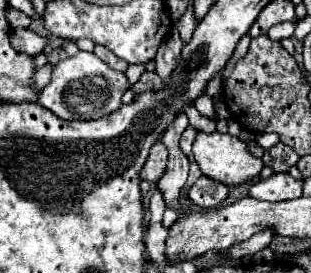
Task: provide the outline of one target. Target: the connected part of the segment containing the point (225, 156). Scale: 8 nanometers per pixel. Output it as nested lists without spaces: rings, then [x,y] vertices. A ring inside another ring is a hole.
[[[199,131],[197,139],[193,141],[193,157],[199,163],[199,169],[203,175],[215,181],[221,181],[225,185],[245,183],[247,179],[259,175],[259,171],[263,169],[263,161],[253,157],[247,151],[247,145],[243,141],[239,141],[237,137],[231,137],[229,133],[219,133],[219,131],[213,131],[213,133]]]

